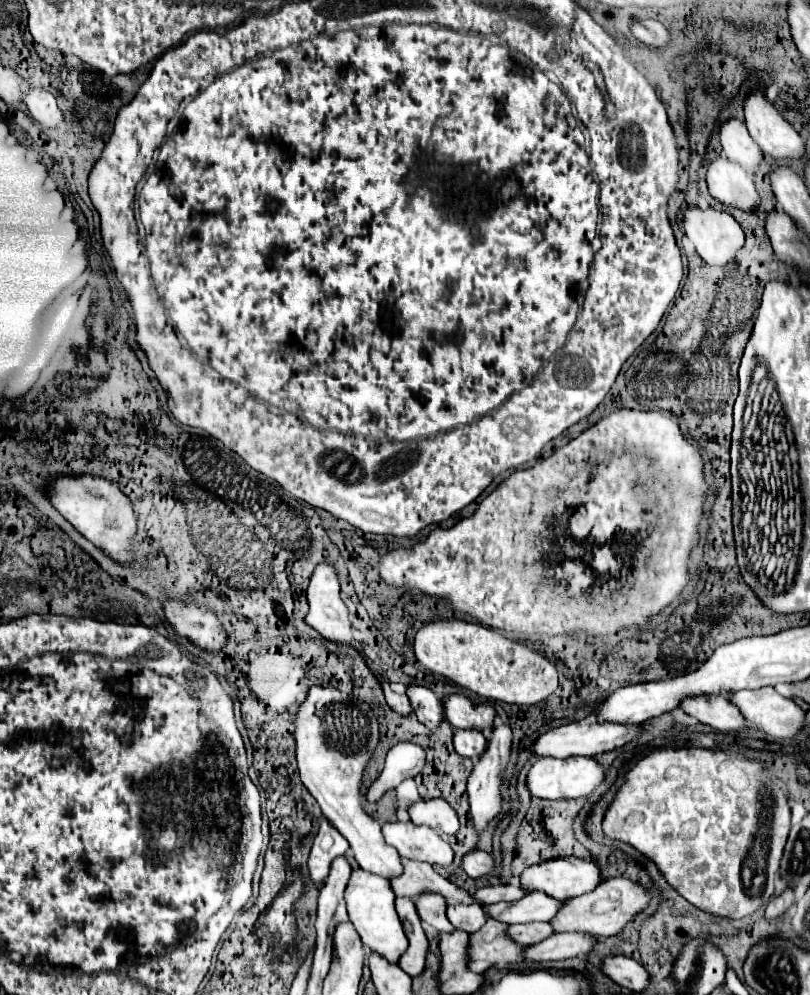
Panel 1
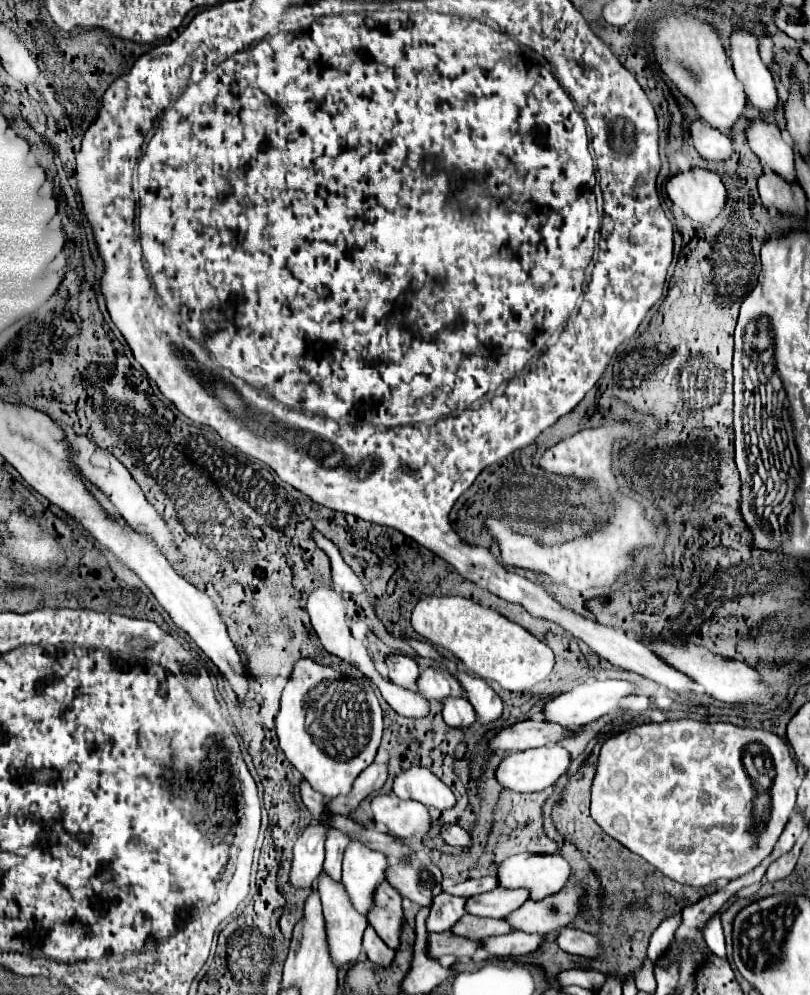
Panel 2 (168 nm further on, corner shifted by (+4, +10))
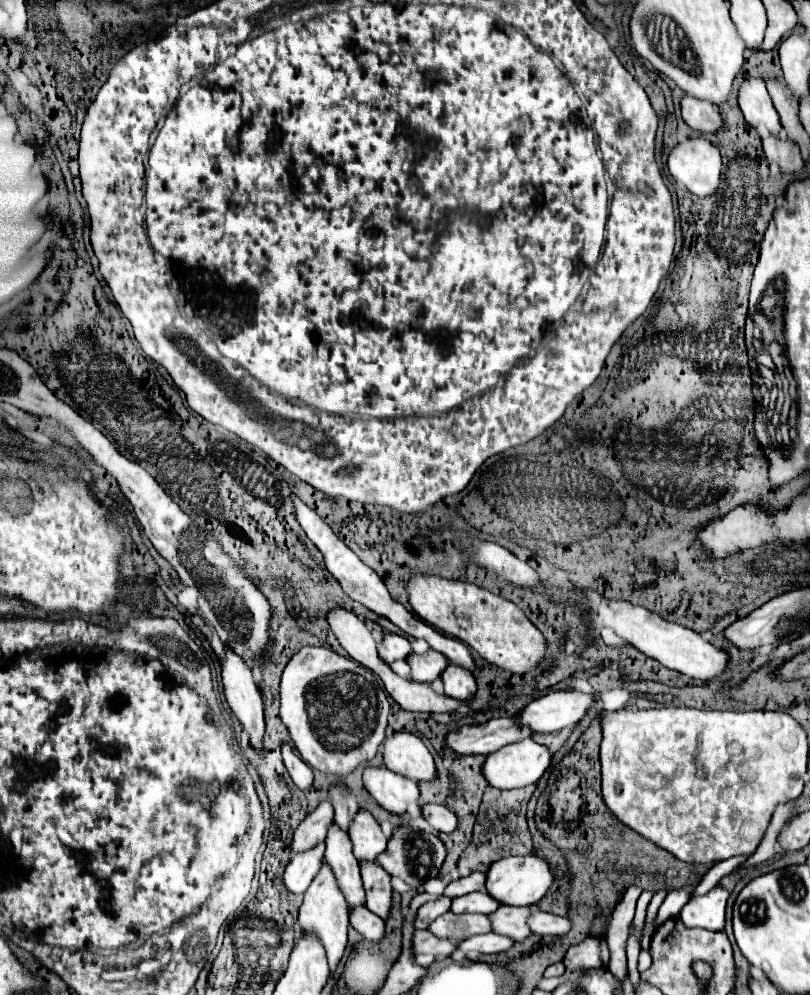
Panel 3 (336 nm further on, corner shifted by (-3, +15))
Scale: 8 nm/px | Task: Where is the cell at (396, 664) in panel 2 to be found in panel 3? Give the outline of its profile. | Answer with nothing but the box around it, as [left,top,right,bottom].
[379,634,411,664]

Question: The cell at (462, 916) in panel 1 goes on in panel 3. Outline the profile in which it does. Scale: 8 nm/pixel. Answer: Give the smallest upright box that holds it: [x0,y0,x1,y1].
[413,896,451,930]

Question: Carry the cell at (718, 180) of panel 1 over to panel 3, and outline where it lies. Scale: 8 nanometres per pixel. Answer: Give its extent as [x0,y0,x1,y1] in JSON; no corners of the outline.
[681,94,723,132]

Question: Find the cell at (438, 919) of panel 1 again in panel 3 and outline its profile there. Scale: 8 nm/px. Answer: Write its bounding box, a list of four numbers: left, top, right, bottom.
[377,822,447,888]

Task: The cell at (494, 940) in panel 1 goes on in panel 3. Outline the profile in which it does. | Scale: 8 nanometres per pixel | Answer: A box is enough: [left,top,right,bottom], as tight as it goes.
[413,930,455,967]

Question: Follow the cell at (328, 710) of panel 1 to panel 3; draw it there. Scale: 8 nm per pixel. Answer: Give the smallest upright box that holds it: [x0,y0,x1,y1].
[281,646,389,778]

